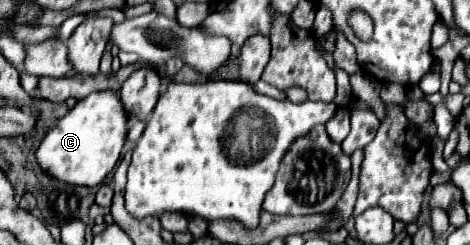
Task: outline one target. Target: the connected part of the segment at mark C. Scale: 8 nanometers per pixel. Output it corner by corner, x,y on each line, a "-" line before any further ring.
94,92
58,120
36,148
36,162
42,172
58,182
74,186
98,186
116,166
126,142
126,114
116,92

